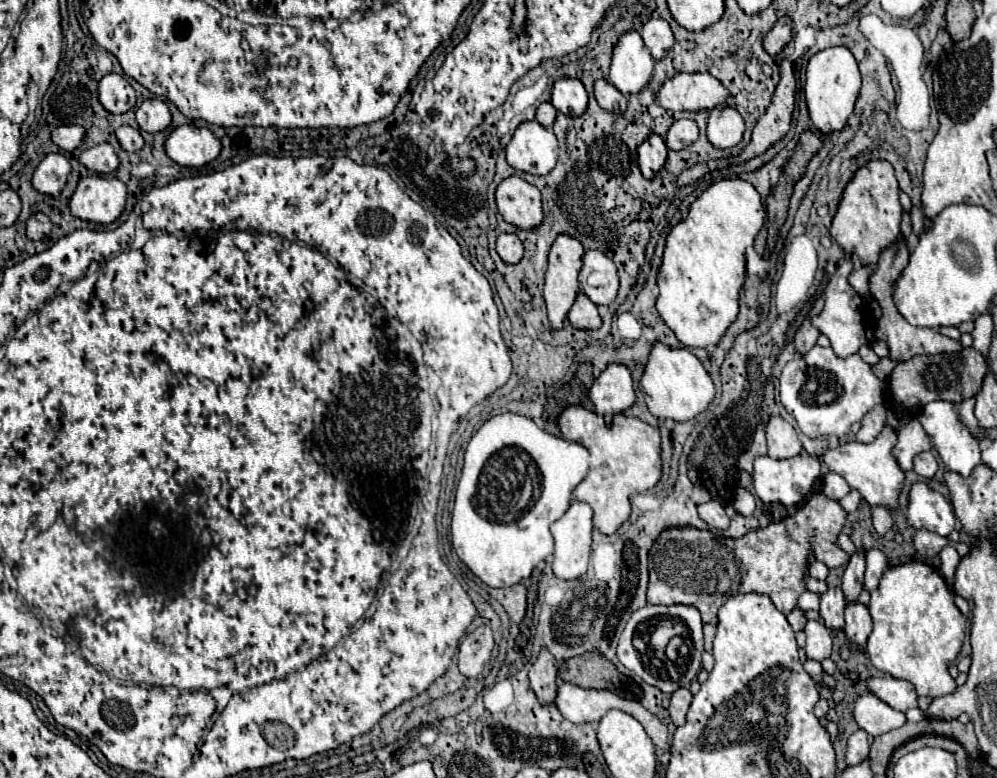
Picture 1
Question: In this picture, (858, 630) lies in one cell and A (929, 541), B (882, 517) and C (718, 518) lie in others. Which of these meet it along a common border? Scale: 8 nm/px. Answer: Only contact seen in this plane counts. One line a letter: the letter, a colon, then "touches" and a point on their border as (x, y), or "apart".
A: apart
B: apart
C: apart

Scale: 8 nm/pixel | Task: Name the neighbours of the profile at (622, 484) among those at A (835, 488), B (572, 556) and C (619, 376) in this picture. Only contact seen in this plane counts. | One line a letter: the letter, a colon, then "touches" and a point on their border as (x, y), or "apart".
A: apart
B: touches (589, 506)
C: touches (603, 417)

